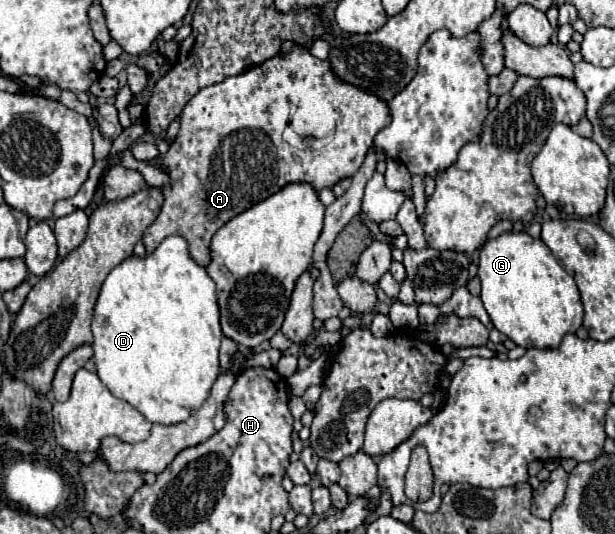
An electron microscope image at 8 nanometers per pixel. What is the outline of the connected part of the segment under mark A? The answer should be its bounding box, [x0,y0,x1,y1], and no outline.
[142,48,388,266]

